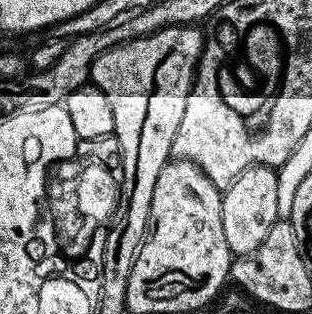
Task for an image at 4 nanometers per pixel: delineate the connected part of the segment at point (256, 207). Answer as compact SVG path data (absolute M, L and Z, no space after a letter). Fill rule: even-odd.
M272 166L247 168L230 186L224 187L221 196L221 219L223 236L227 236L230 255L254 255L263 244L268 232L278 221L279 180L277 170Z

